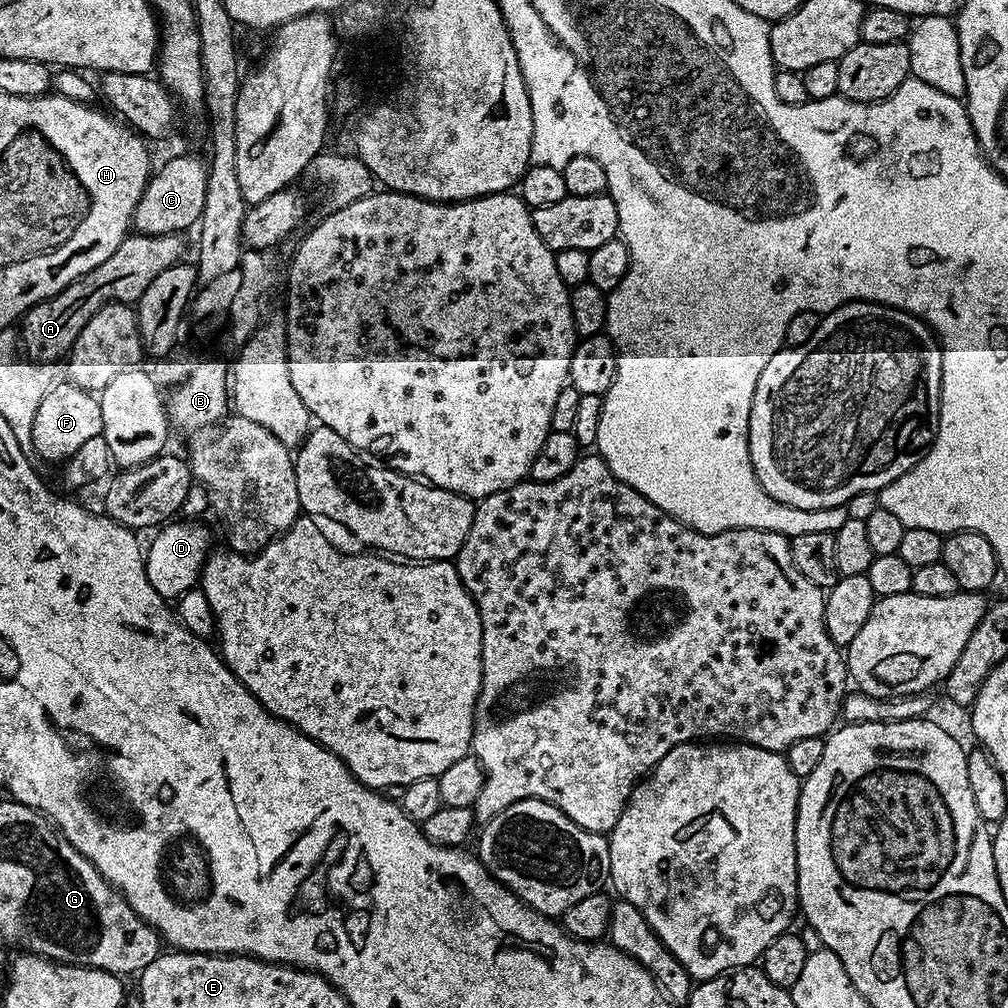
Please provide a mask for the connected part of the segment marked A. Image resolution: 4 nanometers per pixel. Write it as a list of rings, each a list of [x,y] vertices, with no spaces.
[[[129,234],[102,262],[102,266],[94,266],[92,272],[79,276],[72,284],[67,284],[58,294],[48,300],[38,302],[33,308],[28,309],[22,317],[18,328],[18,336],[22,341],[29,357],[37,362],[48,360],[63,361],[71,352],[78,334],[82,334],[82,326],[102,310],[102,306],[113,302],[132,304],[139,301],[140,295],[170,266],[181,263],[184,256],[184,239],[180,234],[162,234],[161,236],[141,236]]]

